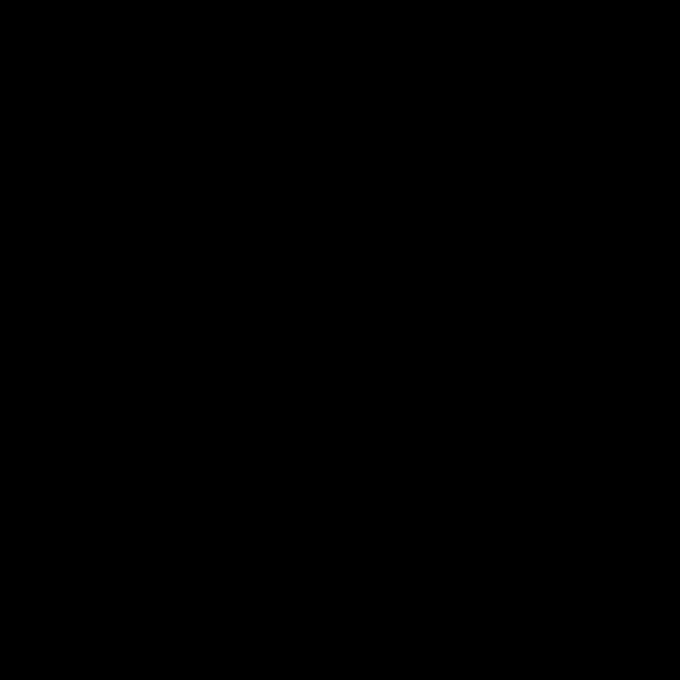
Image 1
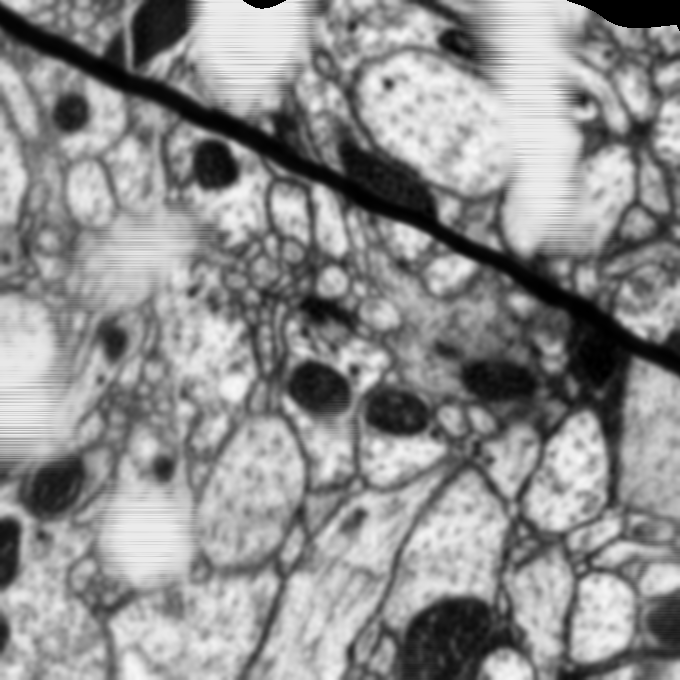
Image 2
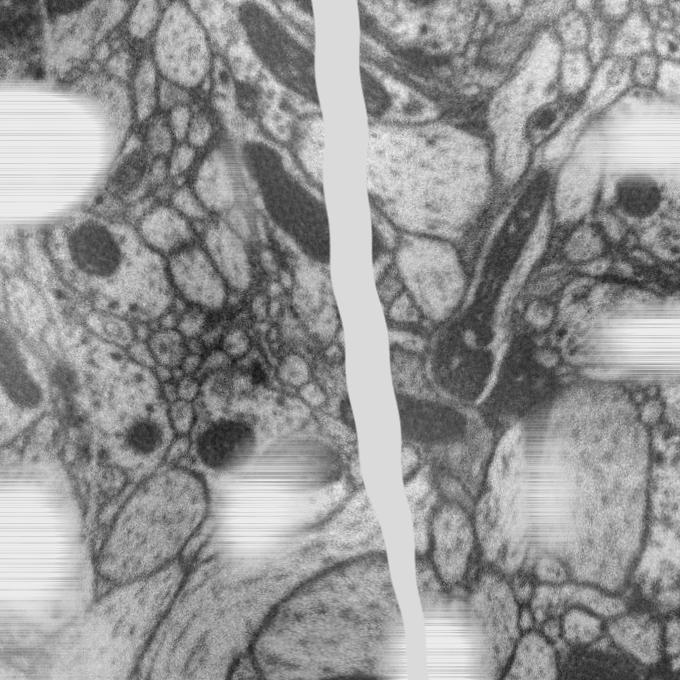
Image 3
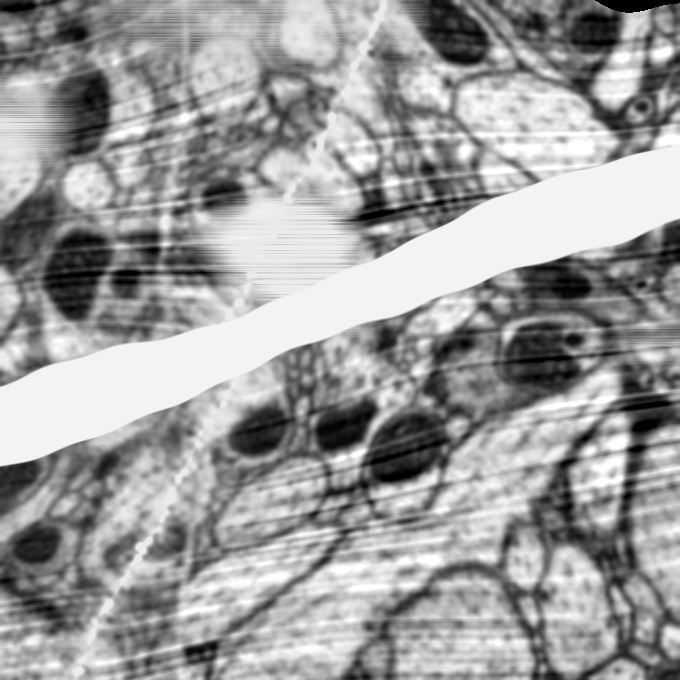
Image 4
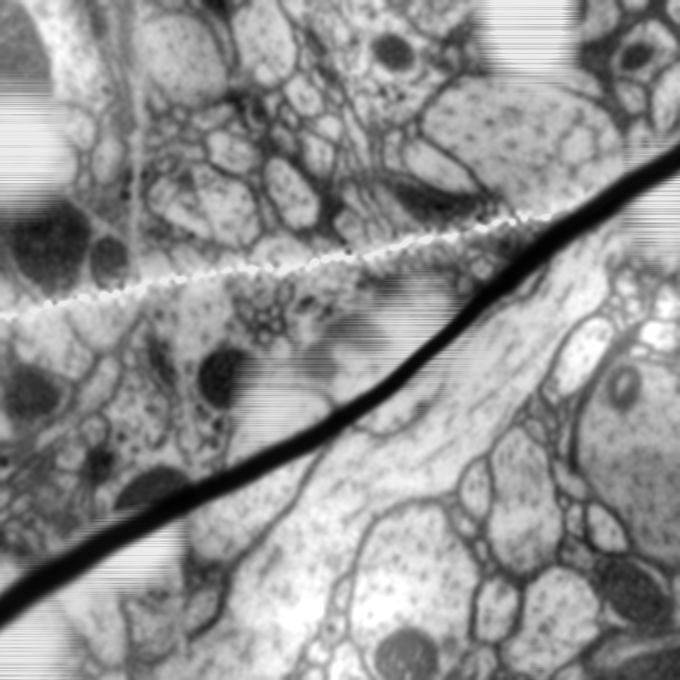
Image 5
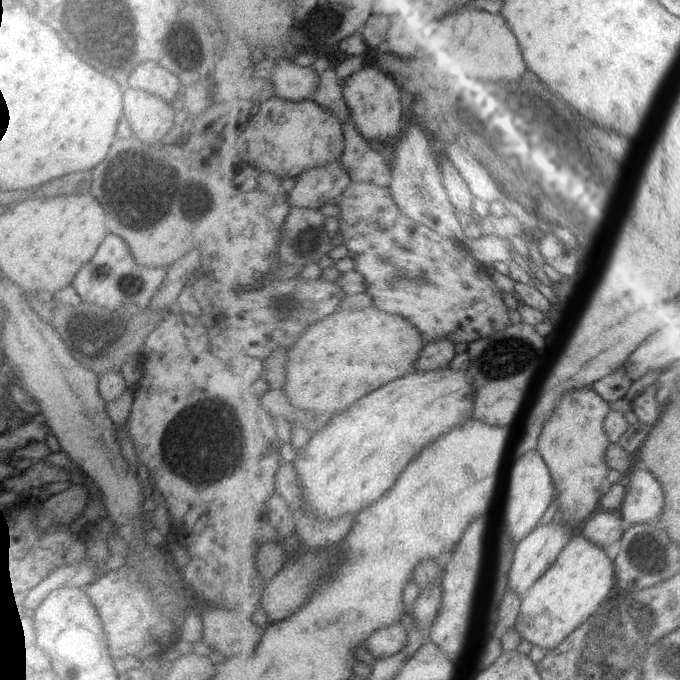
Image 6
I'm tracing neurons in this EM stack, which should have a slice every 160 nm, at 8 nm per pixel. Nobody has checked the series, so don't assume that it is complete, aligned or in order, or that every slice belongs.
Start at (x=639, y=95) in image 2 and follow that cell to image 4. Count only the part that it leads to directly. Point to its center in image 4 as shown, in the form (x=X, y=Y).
(x=664, y=49)

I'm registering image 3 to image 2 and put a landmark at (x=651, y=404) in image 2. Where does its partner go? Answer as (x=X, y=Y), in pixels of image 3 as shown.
(x=558, y=421)

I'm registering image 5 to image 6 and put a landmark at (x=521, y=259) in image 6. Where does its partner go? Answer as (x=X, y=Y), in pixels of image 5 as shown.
(x=440, y=281)

